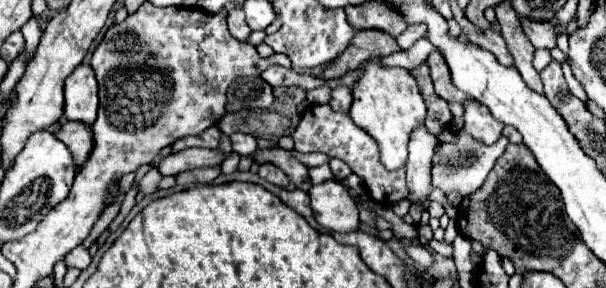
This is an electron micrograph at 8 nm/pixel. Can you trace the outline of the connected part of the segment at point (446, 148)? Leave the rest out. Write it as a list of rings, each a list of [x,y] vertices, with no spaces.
[[[457,130],[455,142],[441,142],[435,148],[435,158],[433,158],[433,168],[431,168],[431,186],[439,188],[445,196],[457,194],[457,204],[463,202],[465,198],[469,198],[483,186],[489,170],[493,168],[495,160],[505,152],[507,144],[509,144],[509,140],[505,136],[501,136],[495,144],[487,146],[483,142],[477,142],[463,130]]]

